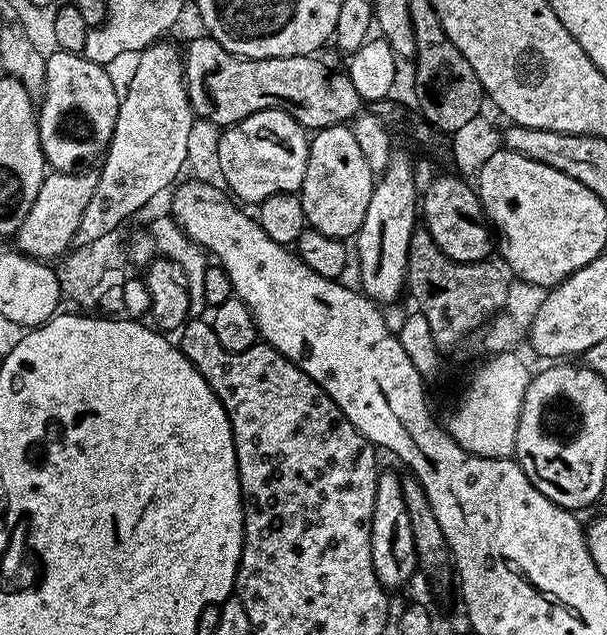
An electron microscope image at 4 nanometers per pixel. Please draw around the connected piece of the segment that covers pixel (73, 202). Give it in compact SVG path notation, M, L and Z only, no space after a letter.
M51 171L44 176L35 201L32 202L31 209L17 230L17 251L23 252L25 256L32 256L35 260L50 262L53 261L53 256L61 257L74 244L74 235L80 226L80 218L88 207L88 201L92 199L92 190L98 181L97 175L82 175L86 174L81 171Z

